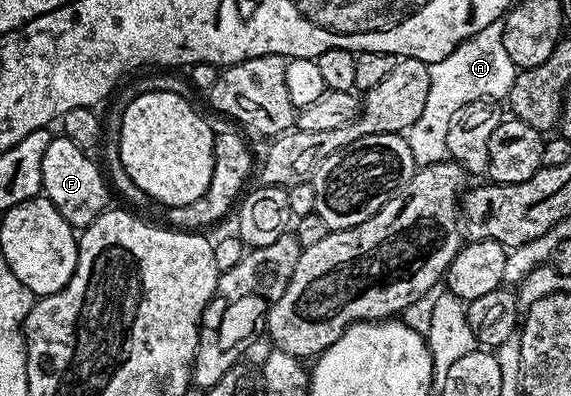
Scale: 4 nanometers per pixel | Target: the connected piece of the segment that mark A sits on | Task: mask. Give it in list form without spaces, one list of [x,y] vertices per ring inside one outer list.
[[[502,23],[485,26],[485,30],[473,34],[473,38],[461,41],[453,54],[430,65],[429,98],[425,101],[425,110],[421,110],[421,118],[417,118],[417,122],[413,122],[413,126],[409,126],[405,133],[416,165],[440,164],[448,159],[447,139],[453,114],[478,100],[506,98],[515,81],[516,71],[513,58],[509,58],[505,50]]]

